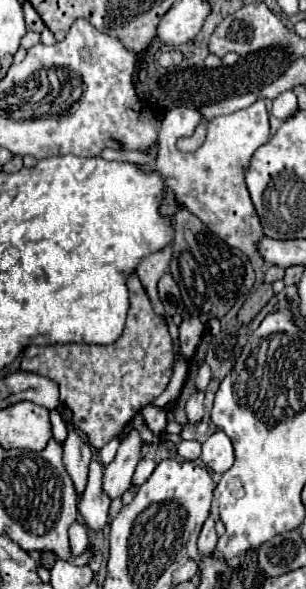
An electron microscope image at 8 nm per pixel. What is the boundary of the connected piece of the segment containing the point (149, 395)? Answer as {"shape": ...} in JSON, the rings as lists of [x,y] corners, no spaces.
{"shape":[[[137,275],[129,277],[129,291],[131,291],[131,309],[127,315],[125,331],[123,335],[111,343],[111,345],[47,345],[47,347],[37,347],[31,345],[23,351],[23,361],[21,361],[21,371],[27,373],[37,373],[41,377],[47,377],[59,385],[59,399],[63,405],[67,405],[73,413],[73,427],[83,431],[87,435],[89,445],[93,445],[97,451],[105,447],[113,437],[121,437],[125,425],[145,407],[149,405],[155,397],[159,397],[171,379],[173,371],[173,341],[167,331],[167,325],[155,315],[153,307],[149,313],[149,297],[139,281]]]}

